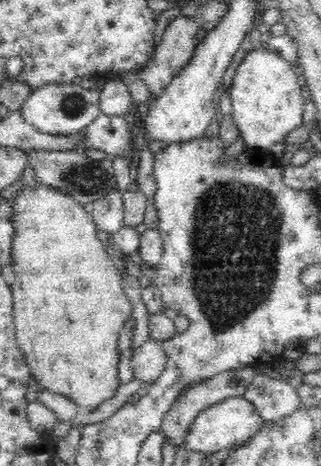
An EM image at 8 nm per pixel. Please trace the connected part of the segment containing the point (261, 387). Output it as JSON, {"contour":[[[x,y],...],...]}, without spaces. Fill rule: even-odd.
{"contour":[[[268,371],[261,372],[245,392],[245,399],[256,405],[266,422],[292,416],[304,405],[298,386],[285,378],[275,379]]]}

